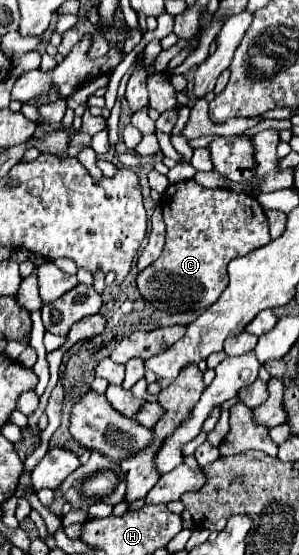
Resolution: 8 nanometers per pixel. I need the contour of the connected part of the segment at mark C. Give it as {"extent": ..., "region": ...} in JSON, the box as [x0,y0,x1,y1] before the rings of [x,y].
{"extent":[136,179,270,313],"region":[[[192,179],[180,181],[164,191],[162,211],[166,223],[164,251],[136,279],[142,297],[162,311],[178,313],[210,307],[228,285],[228,261],[270,241],[264,209],[246,193],[206,189]]]}

